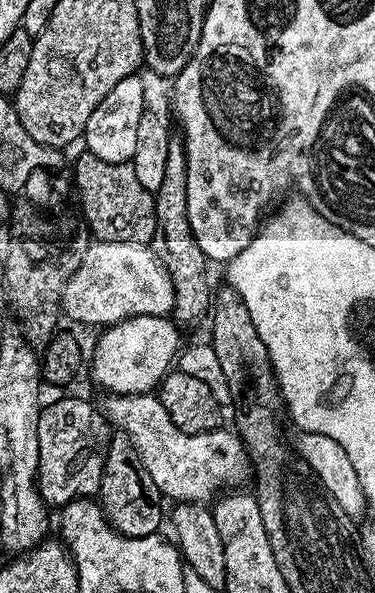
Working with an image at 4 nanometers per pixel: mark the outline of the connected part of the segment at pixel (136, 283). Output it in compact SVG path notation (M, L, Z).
M96 240L89 243L84 252L78 270L66 282L62 312L65 317L77 320L80 324L114 325L123 320L132 319L138 315L158 315L167 317L176 307L174 302L174 286L164 261L159 255L151 252L148 244L135 244L134 242L110 242L109 240Z

